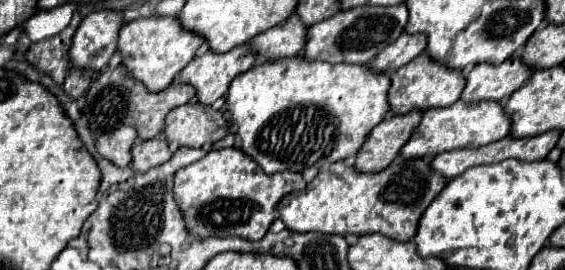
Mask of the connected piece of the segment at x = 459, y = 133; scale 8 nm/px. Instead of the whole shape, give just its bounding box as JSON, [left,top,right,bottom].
[400,100,510,158]

